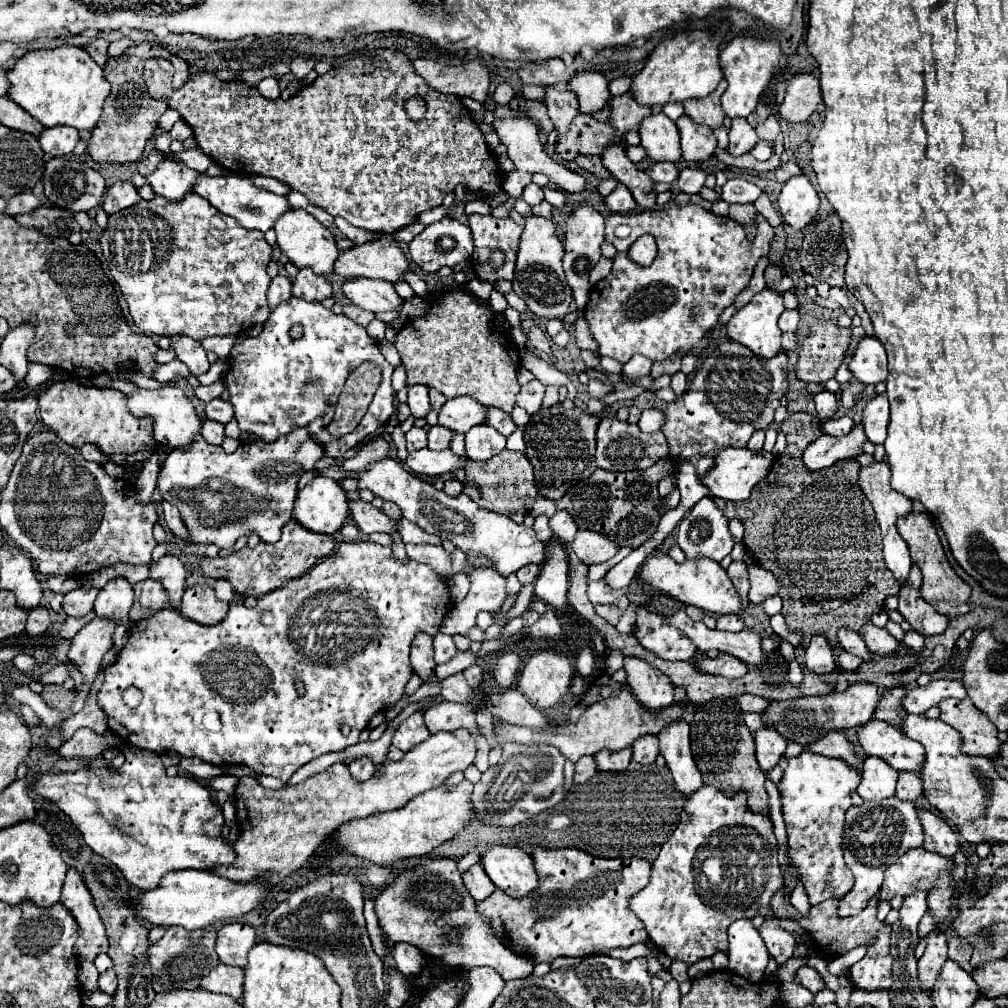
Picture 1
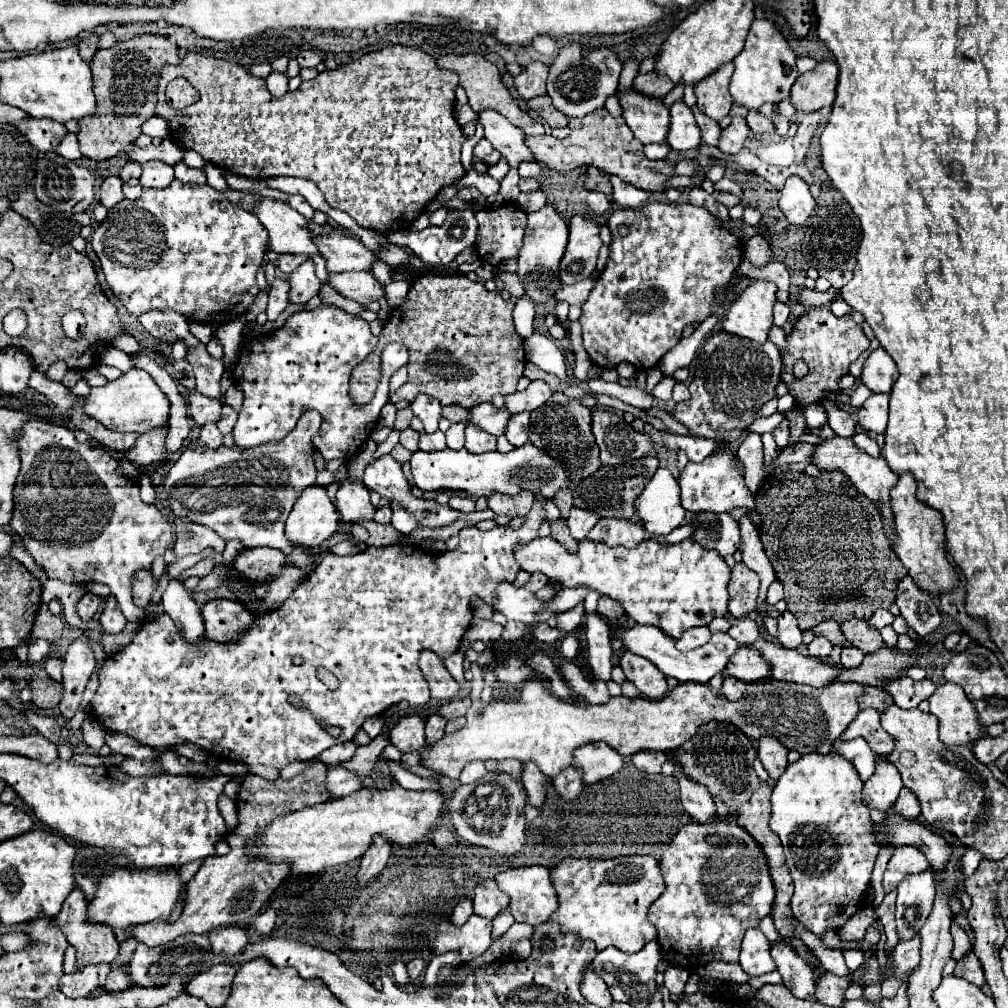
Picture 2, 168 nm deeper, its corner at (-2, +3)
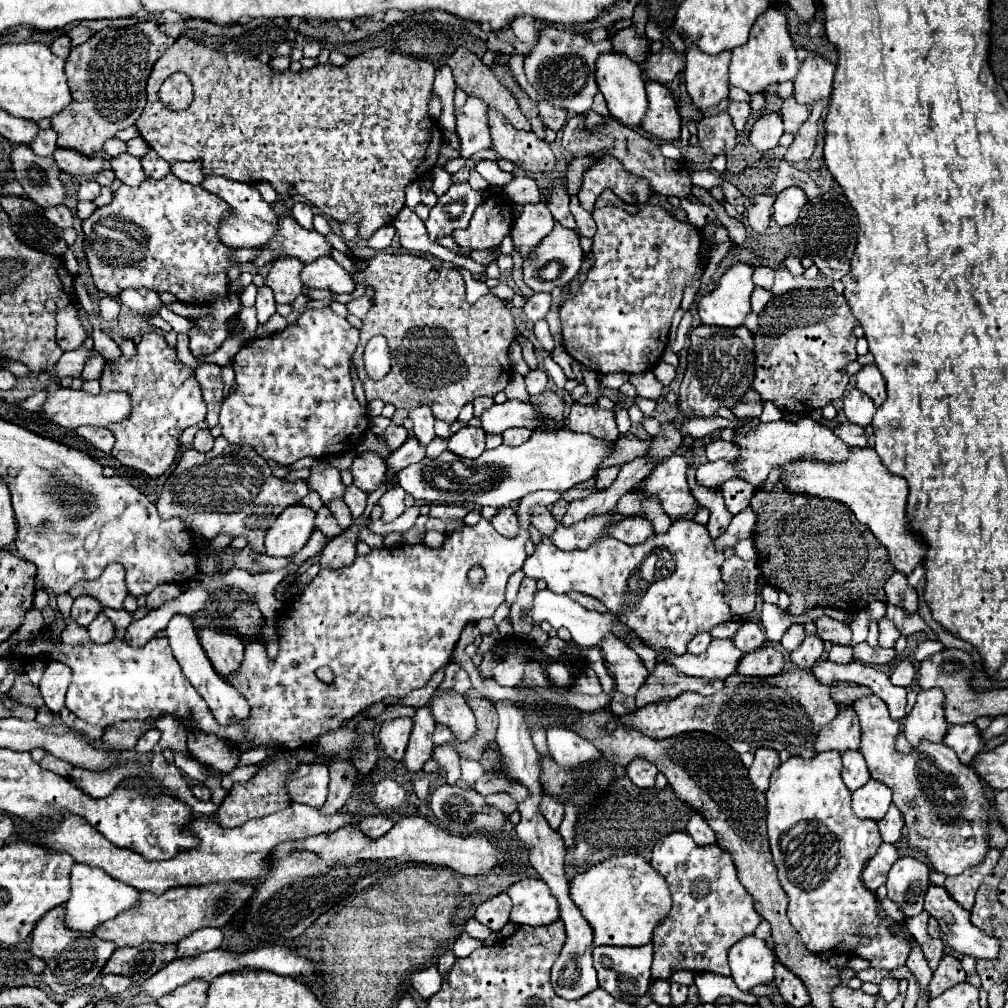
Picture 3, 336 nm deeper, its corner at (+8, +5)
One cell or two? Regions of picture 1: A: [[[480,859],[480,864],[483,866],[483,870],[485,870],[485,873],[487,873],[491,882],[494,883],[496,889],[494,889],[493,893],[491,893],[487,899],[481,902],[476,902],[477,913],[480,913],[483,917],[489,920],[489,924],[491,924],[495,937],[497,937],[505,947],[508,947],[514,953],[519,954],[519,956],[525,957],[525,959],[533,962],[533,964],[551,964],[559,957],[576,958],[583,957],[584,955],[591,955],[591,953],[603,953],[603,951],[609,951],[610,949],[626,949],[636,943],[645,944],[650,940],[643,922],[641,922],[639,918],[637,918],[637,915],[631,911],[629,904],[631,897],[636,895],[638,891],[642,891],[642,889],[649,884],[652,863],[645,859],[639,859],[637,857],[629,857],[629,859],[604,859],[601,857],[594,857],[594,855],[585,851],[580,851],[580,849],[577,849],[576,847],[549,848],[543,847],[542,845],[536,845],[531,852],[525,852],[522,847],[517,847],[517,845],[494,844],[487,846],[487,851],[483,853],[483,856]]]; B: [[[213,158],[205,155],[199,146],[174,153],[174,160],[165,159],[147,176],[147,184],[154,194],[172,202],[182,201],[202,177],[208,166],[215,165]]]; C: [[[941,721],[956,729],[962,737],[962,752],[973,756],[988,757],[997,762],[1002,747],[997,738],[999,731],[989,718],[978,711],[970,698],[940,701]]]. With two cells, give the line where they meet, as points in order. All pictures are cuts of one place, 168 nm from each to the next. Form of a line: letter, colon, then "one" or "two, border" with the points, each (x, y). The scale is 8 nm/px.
A: two, border (531, 852), (538, 884), (526, 895), (520, 897), (511, 896), (500, 888), (496, 888)
B: two, border (174, 160), (184, 162), (202, 174)
C: one

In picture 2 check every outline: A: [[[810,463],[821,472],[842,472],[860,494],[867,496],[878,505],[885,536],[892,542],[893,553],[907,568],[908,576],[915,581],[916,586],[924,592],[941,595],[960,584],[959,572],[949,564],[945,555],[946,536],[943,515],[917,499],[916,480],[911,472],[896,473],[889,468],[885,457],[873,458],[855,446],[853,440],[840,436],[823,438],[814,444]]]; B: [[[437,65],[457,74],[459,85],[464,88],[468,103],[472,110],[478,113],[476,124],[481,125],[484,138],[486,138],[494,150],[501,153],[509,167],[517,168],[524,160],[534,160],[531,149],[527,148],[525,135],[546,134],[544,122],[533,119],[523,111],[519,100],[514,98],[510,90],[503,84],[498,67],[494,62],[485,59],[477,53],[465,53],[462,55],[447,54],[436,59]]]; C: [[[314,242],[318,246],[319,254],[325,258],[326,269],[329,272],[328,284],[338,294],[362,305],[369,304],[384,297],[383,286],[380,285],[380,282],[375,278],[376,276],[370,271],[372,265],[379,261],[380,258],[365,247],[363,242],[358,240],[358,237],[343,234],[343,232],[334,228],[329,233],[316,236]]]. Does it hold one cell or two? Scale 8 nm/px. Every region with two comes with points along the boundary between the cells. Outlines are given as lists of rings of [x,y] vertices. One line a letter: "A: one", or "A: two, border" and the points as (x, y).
A: two, border (896, 473), (896, 483), (888, 494), (891, 528), (895, 536), (893, 543)
B: two, border (478, 113), (488, 108), (495, 109), (526, 134)
C: two, border (369, 271), (349, 270), (329, 273)

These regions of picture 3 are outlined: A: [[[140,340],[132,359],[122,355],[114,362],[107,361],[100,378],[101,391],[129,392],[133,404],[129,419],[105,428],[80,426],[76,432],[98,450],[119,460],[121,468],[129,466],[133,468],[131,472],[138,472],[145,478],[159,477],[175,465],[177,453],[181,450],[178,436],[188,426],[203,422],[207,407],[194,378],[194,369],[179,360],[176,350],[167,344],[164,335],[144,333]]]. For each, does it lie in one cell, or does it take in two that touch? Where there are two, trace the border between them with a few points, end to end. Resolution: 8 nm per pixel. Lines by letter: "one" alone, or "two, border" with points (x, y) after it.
A: two, border (108, 427), (115, 438), (110, 453)

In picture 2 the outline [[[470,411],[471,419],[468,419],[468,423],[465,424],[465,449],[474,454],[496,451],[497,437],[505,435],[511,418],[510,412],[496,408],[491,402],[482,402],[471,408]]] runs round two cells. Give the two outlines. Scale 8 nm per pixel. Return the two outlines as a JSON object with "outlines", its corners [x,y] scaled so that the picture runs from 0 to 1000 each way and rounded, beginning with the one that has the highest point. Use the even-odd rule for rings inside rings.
{"outlines":[[[[478,399],[466,406],[467,416],[464,421],[481,427],[488,433],[501,432],[502,425],[507,415],[506,409],[492,405],[487,399]]],[[[461,421],[461,439],[462,446],[470,450],[479,450],[479,448],[492,447],[493,434],[484,431],[468,421]]]]}

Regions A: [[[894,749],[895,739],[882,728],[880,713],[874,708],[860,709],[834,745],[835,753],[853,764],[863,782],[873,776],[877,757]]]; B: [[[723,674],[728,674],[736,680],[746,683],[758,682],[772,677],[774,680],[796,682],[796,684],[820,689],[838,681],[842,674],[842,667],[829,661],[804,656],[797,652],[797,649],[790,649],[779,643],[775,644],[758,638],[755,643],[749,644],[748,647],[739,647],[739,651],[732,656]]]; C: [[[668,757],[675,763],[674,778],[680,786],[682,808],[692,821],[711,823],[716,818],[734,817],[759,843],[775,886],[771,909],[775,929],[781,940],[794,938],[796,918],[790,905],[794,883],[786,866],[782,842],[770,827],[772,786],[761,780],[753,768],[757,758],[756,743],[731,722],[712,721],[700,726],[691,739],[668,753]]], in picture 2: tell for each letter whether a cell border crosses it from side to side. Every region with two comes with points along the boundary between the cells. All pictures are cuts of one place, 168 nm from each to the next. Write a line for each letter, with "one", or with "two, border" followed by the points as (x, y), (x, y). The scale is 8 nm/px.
A: two, border (839, 739), (847, 740), (861, 737), (877, 756)
B: two, border (748, 647), (754, 647), (770, 664), (771, 676)
C: two, border (675, 764), (691, 780), (697, 781), (706, 788), (714, 802), (717, 817)

